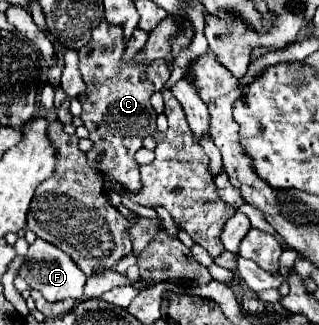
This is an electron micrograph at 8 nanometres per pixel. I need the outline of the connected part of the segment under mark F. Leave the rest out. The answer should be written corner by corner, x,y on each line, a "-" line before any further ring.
37,238
29,246
29,252
19,268
19,276
29,284
31,290
39,290
49,302
59,302
65,298
73,298
77,302
83,300
83,286
85,286
87,276
79,270
79,266
63,250
57,250
57,246
51,246
49,242
41,238

